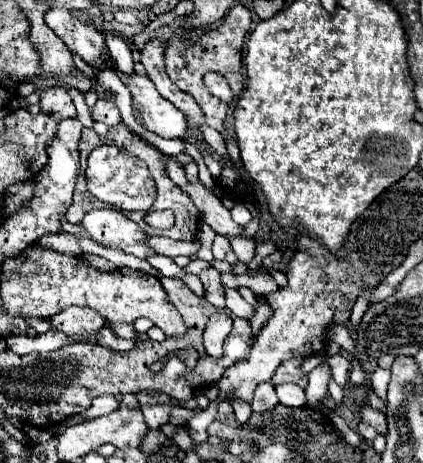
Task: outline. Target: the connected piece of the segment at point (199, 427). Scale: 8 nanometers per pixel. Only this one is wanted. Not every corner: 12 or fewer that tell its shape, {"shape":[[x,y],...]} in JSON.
{"shape":[[217,401],[197,417],[189,419],[191,439],[207,441],[207,427],[217,419]]}

